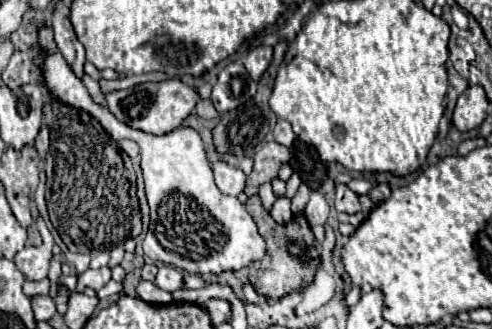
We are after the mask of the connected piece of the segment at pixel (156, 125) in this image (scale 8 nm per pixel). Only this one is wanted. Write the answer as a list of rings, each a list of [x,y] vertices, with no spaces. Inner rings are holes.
[[[176,78],[164,82],[146,82],[128,90],[116,90],[106,94],[106,106],[120,122],[144,130],[148,134],[166,134],[178,128],[184,122],[184,118],[194,110],[196,102],[198,102],[196,90],[182,84]]]

